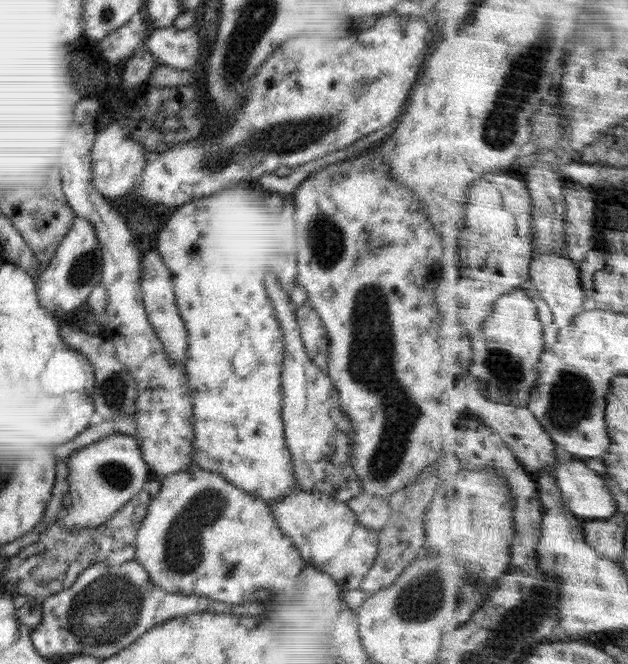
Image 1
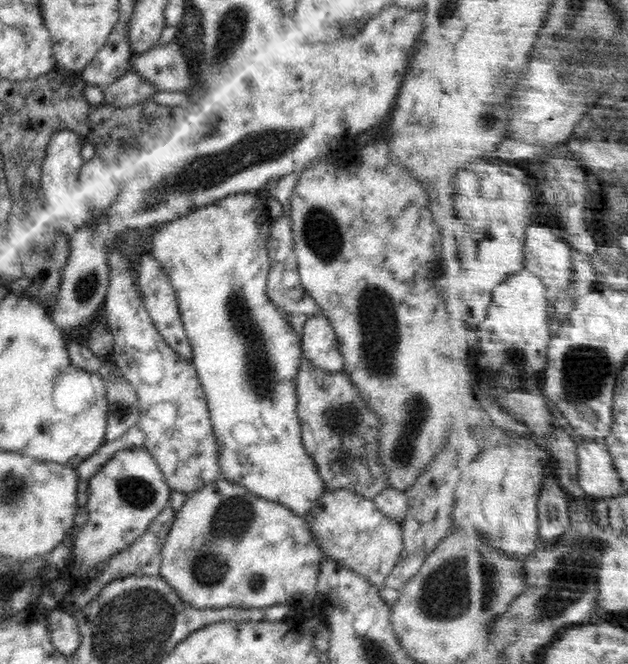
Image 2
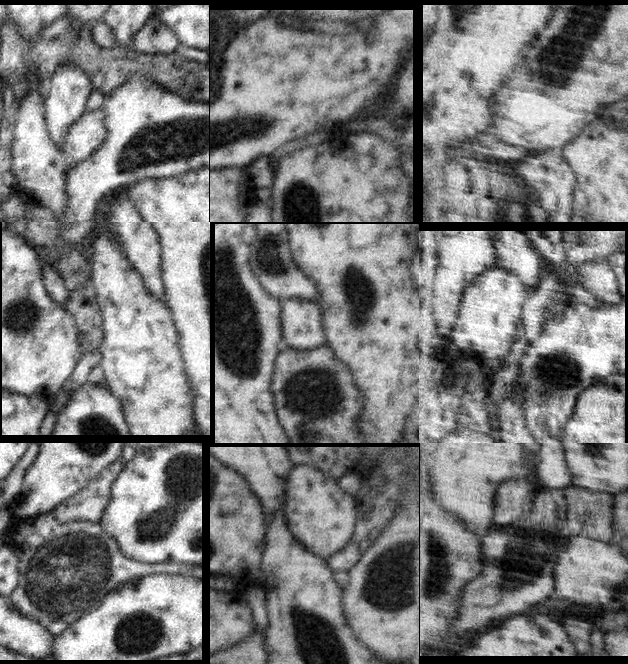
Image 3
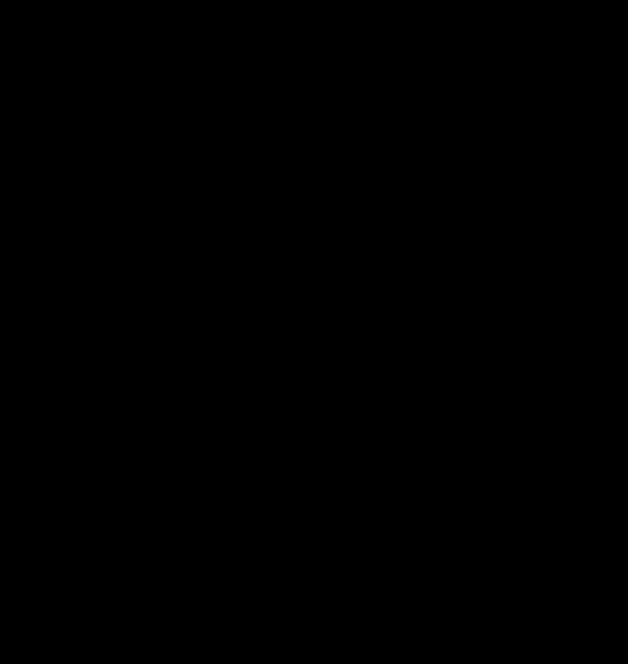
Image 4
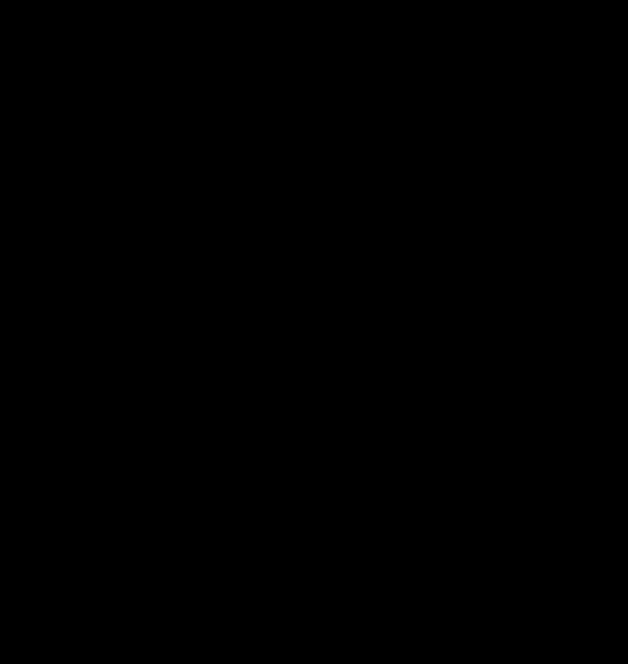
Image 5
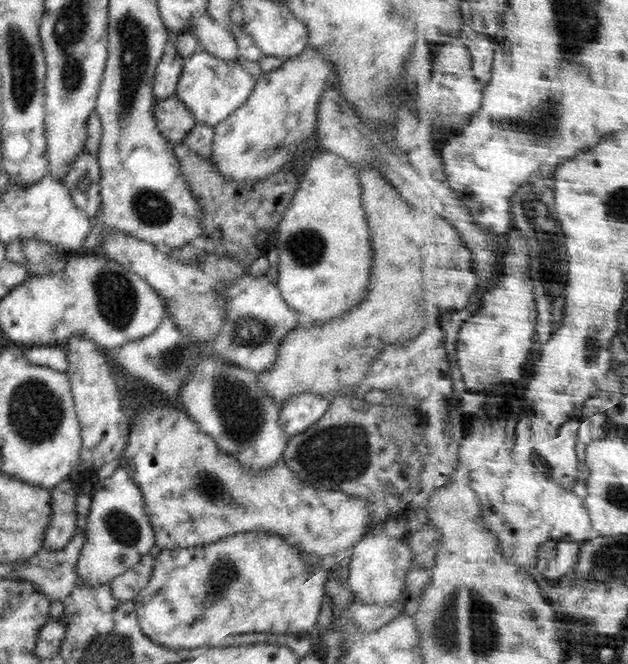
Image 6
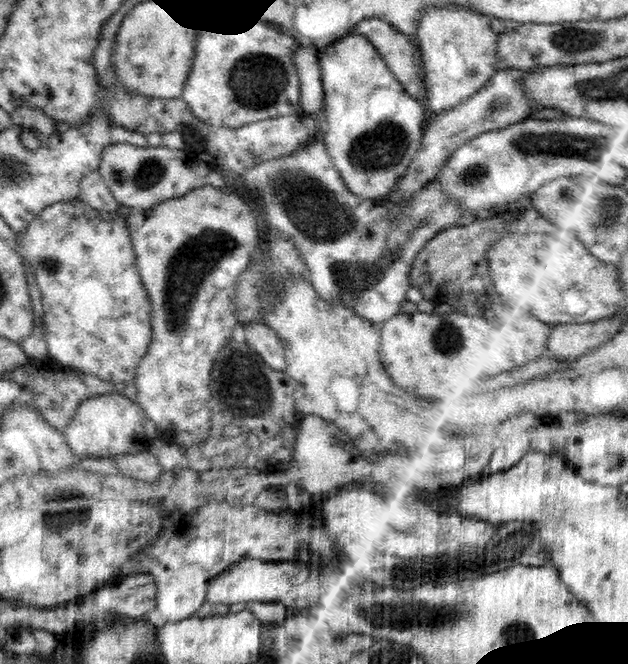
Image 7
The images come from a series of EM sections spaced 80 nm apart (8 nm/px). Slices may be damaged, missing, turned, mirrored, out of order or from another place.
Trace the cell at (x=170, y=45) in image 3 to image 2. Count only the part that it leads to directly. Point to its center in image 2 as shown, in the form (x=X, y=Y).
(x=131, y=89)

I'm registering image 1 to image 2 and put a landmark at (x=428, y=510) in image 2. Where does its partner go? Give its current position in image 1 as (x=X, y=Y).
(x=409, y=515)

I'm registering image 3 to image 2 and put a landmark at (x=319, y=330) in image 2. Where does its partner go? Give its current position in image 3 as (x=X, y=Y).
(x=299, y=304)

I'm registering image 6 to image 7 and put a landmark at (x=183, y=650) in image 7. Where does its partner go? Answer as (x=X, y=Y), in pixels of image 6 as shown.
(x=618, y=518)

